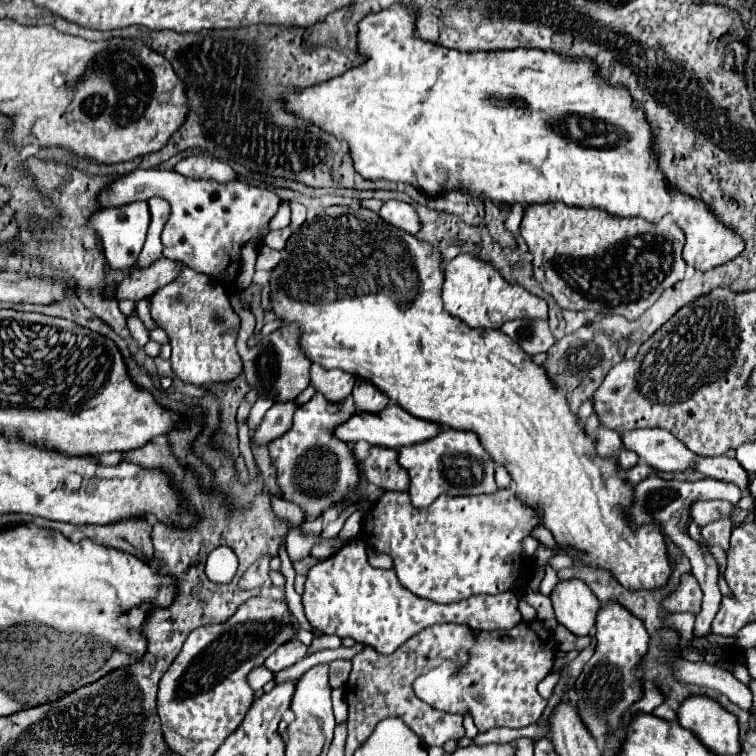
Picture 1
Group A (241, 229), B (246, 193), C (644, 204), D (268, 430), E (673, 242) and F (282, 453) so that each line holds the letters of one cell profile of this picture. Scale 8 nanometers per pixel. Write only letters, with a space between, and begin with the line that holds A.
A B
C
D
E
F

